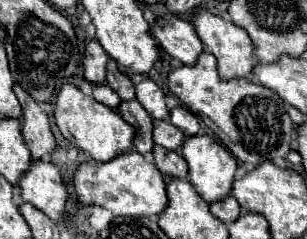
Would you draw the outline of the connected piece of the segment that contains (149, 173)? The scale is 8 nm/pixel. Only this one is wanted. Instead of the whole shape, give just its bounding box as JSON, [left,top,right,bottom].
[73,150,167,216]

